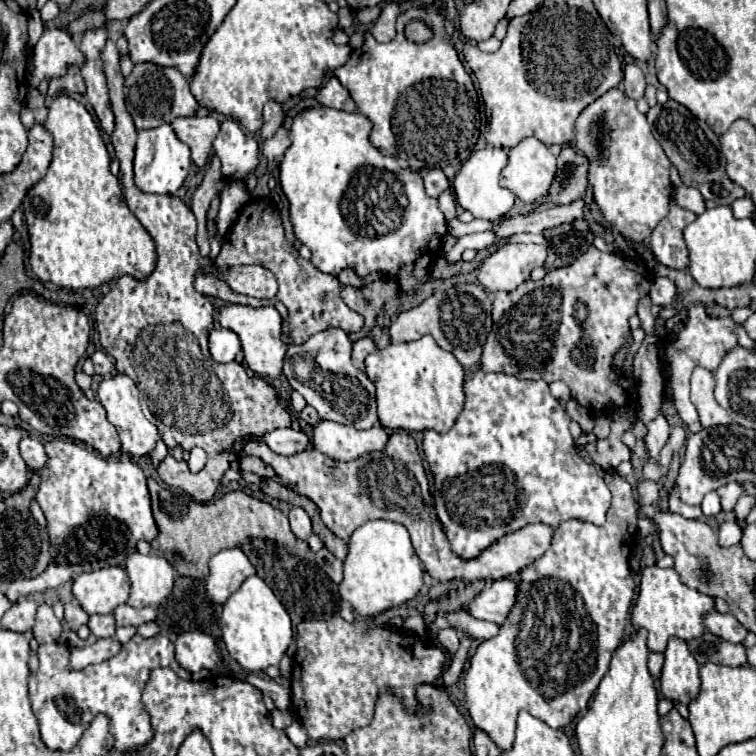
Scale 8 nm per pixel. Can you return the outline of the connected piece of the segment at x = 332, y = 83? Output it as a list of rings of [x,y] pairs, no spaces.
[[[330,78],[324,82],[320,92],[316,94],[316,100],[322,106],[330,106],[334,110],[344,110],[344,112],[354,112],[356,104],[352,102],[348,90],[338,82],[338,78]]]

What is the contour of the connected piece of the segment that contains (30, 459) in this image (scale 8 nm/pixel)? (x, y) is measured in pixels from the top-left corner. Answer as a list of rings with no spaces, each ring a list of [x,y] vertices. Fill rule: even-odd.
[[[30,436],[22,438],[20,454],[22,454],[24,462],[28,464],[30,472],[40,472],[44,468],[44,462],[48,462],[48,454],[44,454],[44,446]]]

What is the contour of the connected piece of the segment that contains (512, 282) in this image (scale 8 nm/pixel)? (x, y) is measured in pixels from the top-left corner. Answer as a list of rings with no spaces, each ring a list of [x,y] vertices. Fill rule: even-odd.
[[[504,244],[494,254],[490,254],[478,268],[478,282],[488,292],[512,292],[536,266],[544,266],[546,246],[538,244]]]

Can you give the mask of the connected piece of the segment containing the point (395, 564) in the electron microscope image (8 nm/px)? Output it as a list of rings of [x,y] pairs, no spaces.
[[[368,520],[354,530],[348,546],[350,552],[344,560],[340,596],[354,606],[356,614],[362,618],[374,618],[420,594],[424,584],[424,568],[414,554],[408,530],[402,524],[390,520]]]

